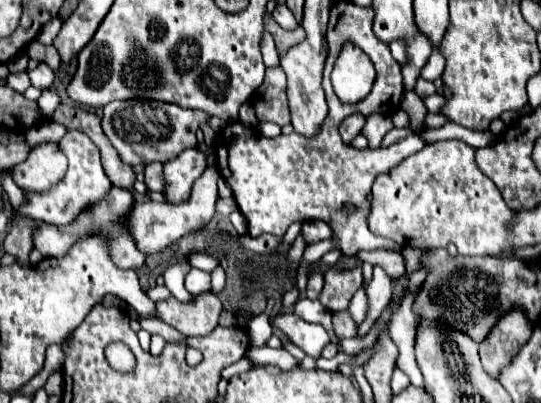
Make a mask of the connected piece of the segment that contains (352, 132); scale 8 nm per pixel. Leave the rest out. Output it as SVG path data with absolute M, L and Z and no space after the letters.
M360 112L350 114L350 116L348 116L346 120L342 120L342 124L340 124L340 136L342 136L342 140L344 140L346 144L350 144L350 140L352 140L356 134L360 134L362 126L364 126L364 116L362 116Z

